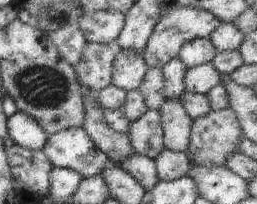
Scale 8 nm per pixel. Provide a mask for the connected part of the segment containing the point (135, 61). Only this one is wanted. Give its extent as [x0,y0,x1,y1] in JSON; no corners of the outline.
[111,50,149,91]

